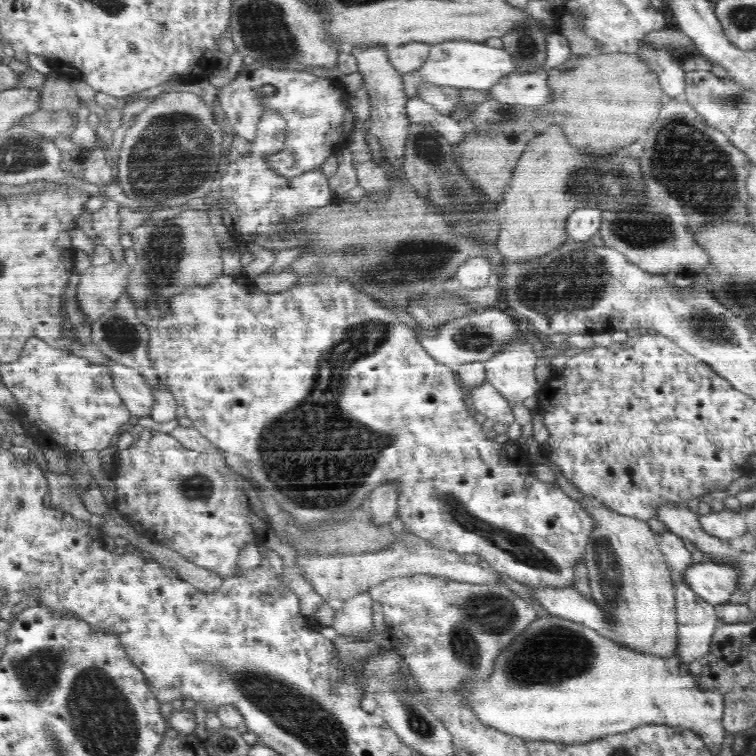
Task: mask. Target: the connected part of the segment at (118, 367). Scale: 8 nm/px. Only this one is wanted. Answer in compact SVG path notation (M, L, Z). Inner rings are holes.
M108 359L105 364L111 370L111 379L116 392L134 416L149 416L154 404L153 389L144 377L129 366Z

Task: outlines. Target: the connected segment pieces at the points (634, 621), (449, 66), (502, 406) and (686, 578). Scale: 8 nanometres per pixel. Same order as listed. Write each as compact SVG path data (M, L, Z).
M585 496L580 506L590 513L595 523L584 558L591 598L611 622L611 629L600 633L630 650L672 658L678 644L674 583L659 548L658 536L646 521L614 512L596 498Z
M445 41L431 46L428 60L420 66L420 70L412 70L403 74L405 93L409 98L417 96L417 88L422 83L454 88L473 88L474 90L490 90L500 82L506 74L518 71L518 64L512 54L502 48L490 48L484 42Z
M487 380L480 386L469 390L474 410L490 420L510 426L514 424L512 406Z
M707 557L700 563L692 563L683 574L683 583L714 606L733 600L738 579L739 568L733 562L719 562Z

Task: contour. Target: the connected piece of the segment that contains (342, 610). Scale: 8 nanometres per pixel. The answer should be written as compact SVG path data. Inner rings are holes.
M369 592L340 603L333 618L333 627L340 635L364 635L374 631L372 625L372 606L375 601Z

